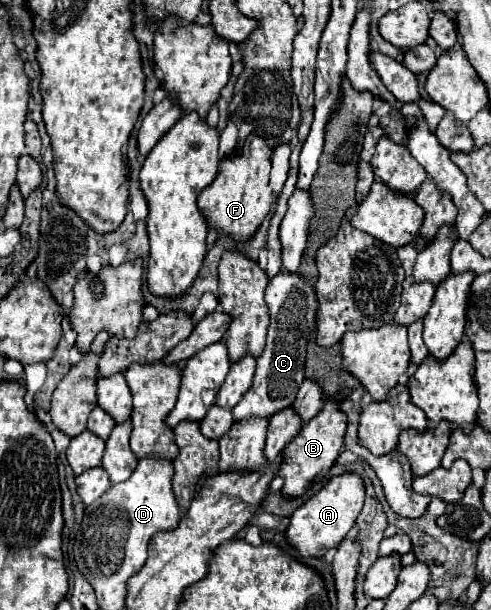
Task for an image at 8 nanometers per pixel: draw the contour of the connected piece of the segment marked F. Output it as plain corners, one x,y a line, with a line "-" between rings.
251,133
243,147
235,149
219,163
219,173
215,181
201,191
197,203
209,225
215,225
219,233
229,233
233,239
245,241
255,229
261,225
265,215
271,209
273,191
269,187
269,171
271,171
271,147
265,137

